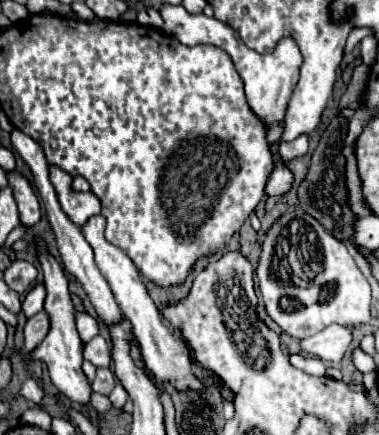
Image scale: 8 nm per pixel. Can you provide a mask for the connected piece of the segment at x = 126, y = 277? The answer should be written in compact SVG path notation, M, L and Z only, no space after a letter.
M101 214L97 216L91 216L87 220L87 224L83 226L83 236L85 240L89 242L89 246L93 248L95 252L95 262L99 266L99 270L103 272L103 276L107 278L111 290L113 290L113 296L117 300L117 304L121 306L123 314L129 318L131 326L133 326L133 332L137 336L137 342L141 346L141 354L143 354L143 360L147 364L147 368L155 374L155 378L159 382L169 382L177 392L203 392L203 388L207 388L205 380L199 378L193 370L193 360L191 360L191 354L189 354L189 348L185 344L185 340L181 336L177 336L161 318L159 314L159 308L155 306L153 298L149 296L149 290L139 274L139 270L135 268L133 260L117 246L113 246L111 242L105 240L105 218Z

